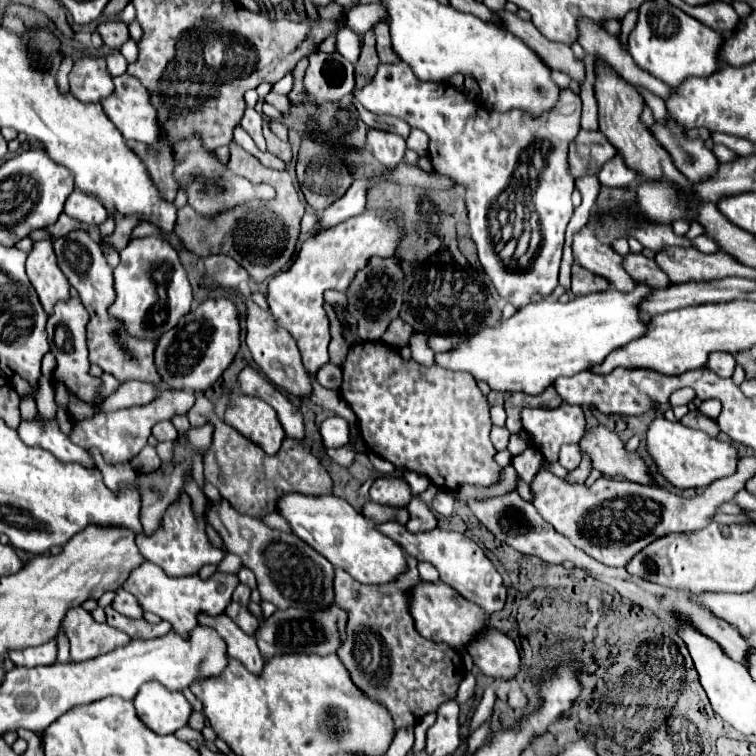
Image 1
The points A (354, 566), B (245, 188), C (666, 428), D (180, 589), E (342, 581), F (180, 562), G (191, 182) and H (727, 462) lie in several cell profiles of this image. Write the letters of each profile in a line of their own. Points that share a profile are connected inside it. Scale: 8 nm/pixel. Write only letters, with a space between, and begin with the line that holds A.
A
B G
C H
D
E
F

